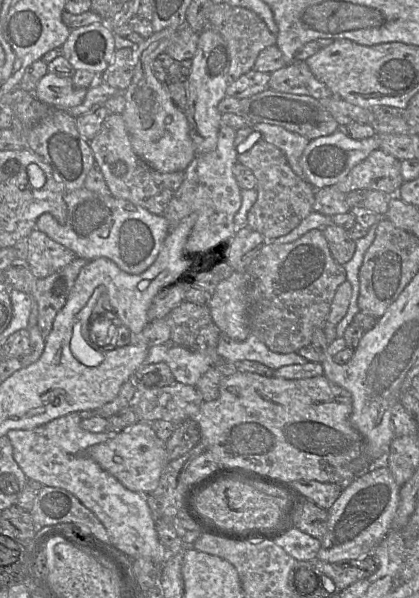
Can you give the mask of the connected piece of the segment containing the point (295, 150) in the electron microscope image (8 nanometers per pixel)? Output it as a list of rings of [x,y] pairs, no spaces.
[[[254,123],[250,128],[261,133],[262,139],[266,142],[279,148],[284,153],[293,172],[301,179],[305,179],[300,157],[310,142],[308,138],[273,124]]]

